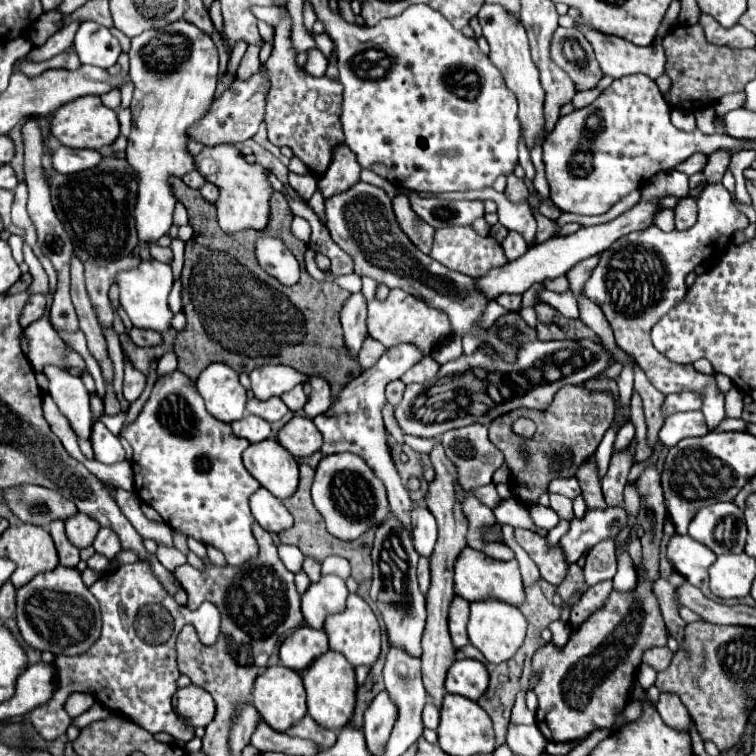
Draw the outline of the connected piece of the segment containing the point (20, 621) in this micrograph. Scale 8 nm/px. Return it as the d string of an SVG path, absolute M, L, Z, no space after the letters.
M59 565L55 567L55 571L45 571L35 575L27 585L17 589L17 625L19 625L21 637L39 651L51 651L55 655L81 655L101 635L99 603L81 581L81 573L77 569Z

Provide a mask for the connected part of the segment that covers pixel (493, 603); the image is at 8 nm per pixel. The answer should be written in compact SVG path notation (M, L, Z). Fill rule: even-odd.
M483 599L483 601L473 601L471 603L471 615L467 623L467 635L471 645L475 645L489 663L497 665L515 655L515 651L521 647L527 631L527 621L523 613L509 605L509 603L499 603L499 599Z

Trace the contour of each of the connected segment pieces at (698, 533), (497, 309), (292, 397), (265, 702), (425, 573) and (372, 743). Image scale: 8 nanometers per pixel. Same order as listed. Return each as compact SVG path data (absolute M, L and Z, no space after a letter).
M733 503L709 505L693 517L689 535L707 545L715 555L741 553L747 539L743 511Z
M491 301L489 305L487 305L487 309L483 311L483 315L481 315L481 319L479 319L479 325L483 327L483 329L489 329L491 327L491 323L497 319L497 317L501 317L503 313L509 313L511 311L507 309L503 309L501 305L497 305L495 301Z
M297 385L297 387L293 387L291 391L283 393L281 399L283 399L283 403L285 403L291 411L299 411L299 409L303 409L303 405L307 403L307 397L305 397L305 393L303 393L303 385Z
M273 665L267 667L257 679L255 679L255 687L253 687L253 705L255 709L261 713L263 721L273 727L275 731L283 733L287 727L291 727L293 723L297 723L305 713L307 713L307 705L305 705L305 687L303 687L303 679L297 671L289 671L283 665Z
M425 557L419 559L417 577L419 577L419 587L421 587L421 591L427 593L427 589L429 589L429 559L425 559Z
M381 691L373 703L369 705L369 709L365 711L365 741L369 751L381 755L383 747L389 739L389 733L393 729L393 723L397 719L397 705L391 701L387 691Z

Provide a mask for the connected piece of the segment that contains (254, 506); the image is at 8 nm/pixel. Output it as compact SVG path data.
M263 487L249 497L249 505L257 523L269 533L279 533L293 525L293 517L285 509L281 499L277 499Z

